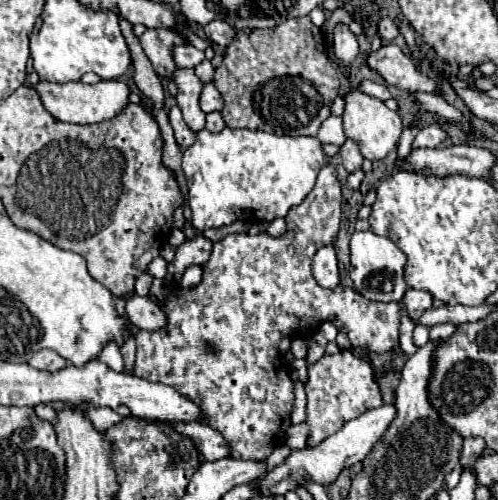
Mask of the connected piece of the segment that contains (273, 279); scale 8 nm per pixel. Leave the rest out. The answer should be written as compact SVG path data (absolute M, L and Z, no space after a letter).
M326 164L318 178L316 184L312 188L312 192L302 200L302 204L298 204L294 210L290 210L290 214L286 214L288 218L288 228L282 236L272 238L270 234L262 232L256 236L250 234L230 234L226 236L222 242L216 242L212 248L212 256L210 260L204 264L204 274L202 274L202 282L196 288L190 290L180 290L180 294L170 294L166 298L166 302L162 304L162 310L166 310L166 318L170 322L170 326L166 326L166 330L158 330L158 332L144 332L138 330L136 334L136 368L134 368L134 376L144 378L148 382L158 382L158 384L166 384L176 388L184 398L196 402L200 406L202 412L202 422L206 422L208 426L212 426L214 430L218 430L230 444L230 458L236 460L256 460L256 462L264 462L276 446L280 446L286 440L286 430L290 426L290 410L292 410L292 402L294 402L294 392L292 392L292 380L288 374L288 366L282 360L278 346L282 336L292 336L292 338L310 338L316 334L316 330L320 328L322 322L332 322L338 330L344 330L348 334L348 340L352 344L352 348L366 348L370 352L376 354L386 354L390 352L394 346L398 346L400 340L400 306L396 302L372 302L366 300L362 294L358 294L354 288L348 288L344 284L338 284L336 288L322 288L318 286L318 282L312 276L312 256L318 250L318 242L324 242L324 246L334 244L336 242L336 234L338 234L338 226L340 226L340 204L342 204L342 190L340 190L340 182L336 178L336 168Z

